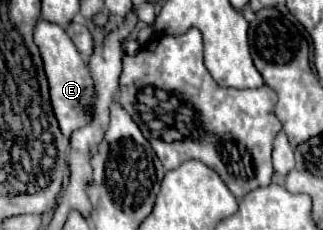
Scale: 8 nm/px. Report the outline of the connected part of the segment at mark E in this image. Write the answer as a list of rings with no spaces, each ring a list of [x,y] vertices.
[[[40,19],[34,27],[34,43],[38,45],[42,61],[44,61],[44,71],[46,71],[48,83],[50,83],[50,101],[52,101],[54,115],[60,123],[62,133],[66,137],[70,137],[70,133],[74,129],[78,129],[90,121],[88,109],[94,99],[94,91],[92,91],[92,79],[90,79],[88,67],[86,67],[84,59],[80,57],[78,49],[74,47],[72,39],[56,23]]]

